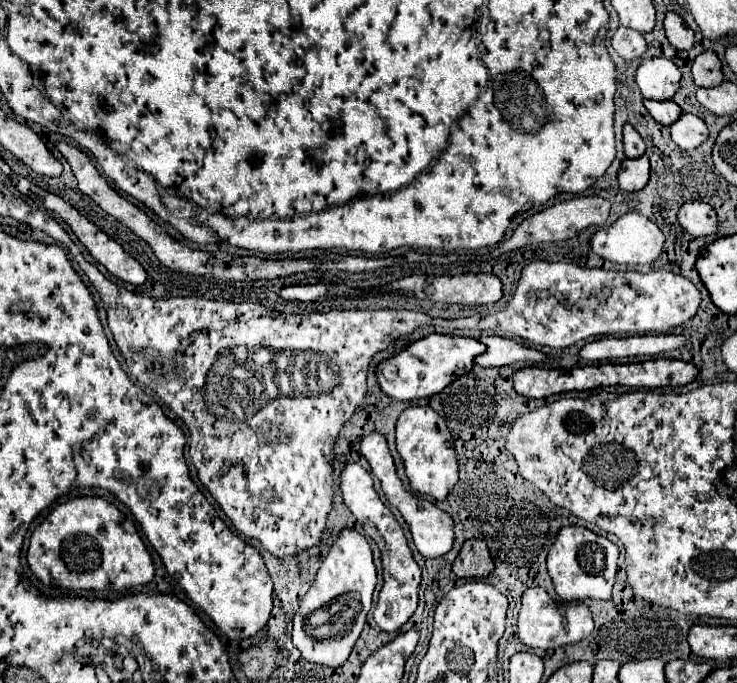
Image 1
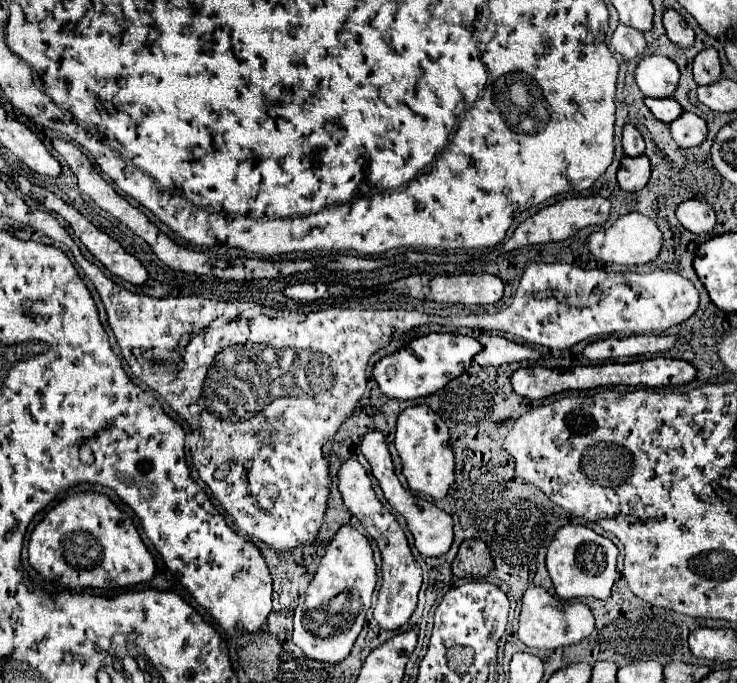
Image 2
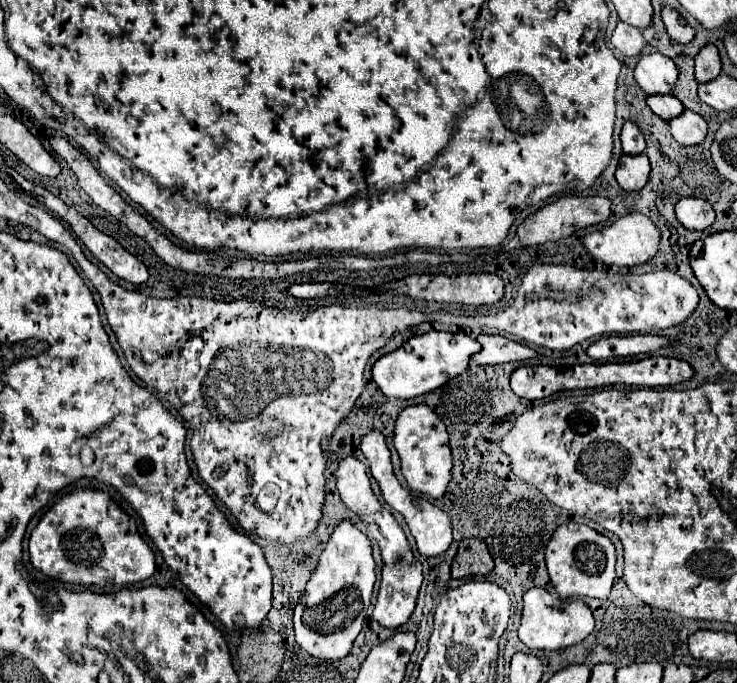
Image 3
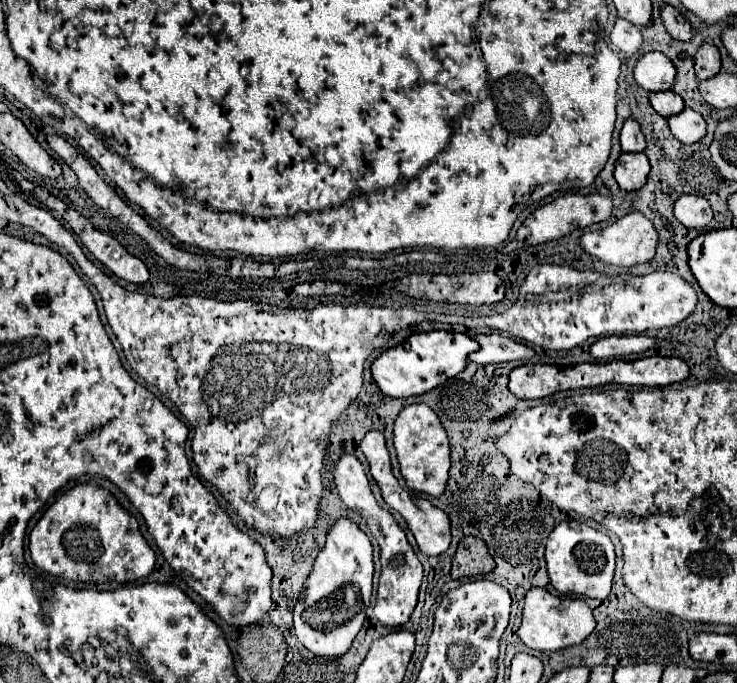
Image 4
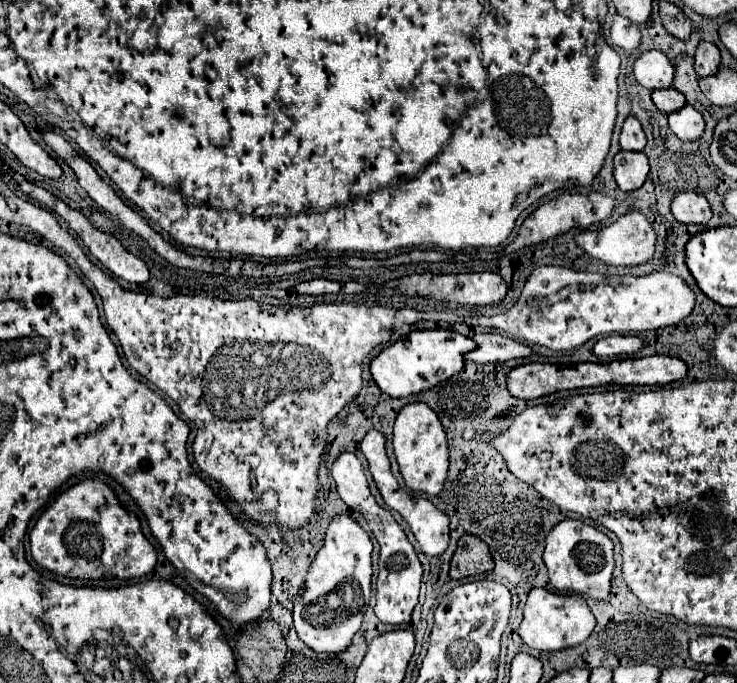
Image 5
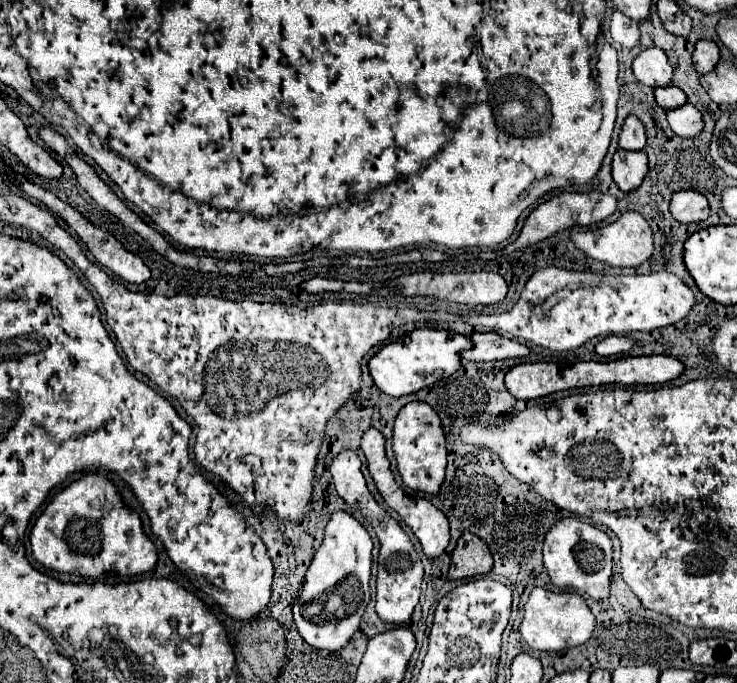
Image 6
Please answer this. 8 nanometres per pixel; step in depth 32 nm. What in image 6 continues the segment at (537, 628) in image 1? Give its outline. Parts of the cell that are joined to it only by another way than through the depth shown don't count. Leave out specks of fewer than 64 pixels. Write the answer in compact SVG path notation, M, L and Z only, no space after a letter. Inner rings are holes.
M534 588L528 602L524 620L520 624L520 634L534 650L556 652L586 644L596 626L594 614L586 606L586 600L576 592L550 592L546 588Z

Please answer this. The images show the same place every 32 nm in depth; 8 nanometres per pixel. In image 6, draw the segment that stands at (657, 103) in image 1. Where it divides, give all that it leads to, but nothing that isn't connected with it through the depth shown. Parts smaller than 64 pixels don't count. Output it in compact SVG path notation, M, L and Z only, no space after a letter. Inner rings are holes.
M664 86L664 88L656 88L656 102L658 106L662 106L664 110L670 110L674 106L682 106L686 102L686 94L678 88L678 86Z

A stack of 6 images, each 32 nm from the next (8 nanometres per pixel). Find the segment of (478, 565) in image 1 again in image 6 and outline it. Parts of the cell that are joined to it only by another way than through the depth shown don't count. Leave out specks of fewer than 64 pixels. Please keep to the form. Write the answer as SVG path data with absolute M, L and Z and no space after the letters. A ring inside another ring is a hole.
M464 532L458 538L458 544L450 558L452 558L448 572L450 580L472 578L472 576L488 574L492 570L492 554L488 546L472 532Z

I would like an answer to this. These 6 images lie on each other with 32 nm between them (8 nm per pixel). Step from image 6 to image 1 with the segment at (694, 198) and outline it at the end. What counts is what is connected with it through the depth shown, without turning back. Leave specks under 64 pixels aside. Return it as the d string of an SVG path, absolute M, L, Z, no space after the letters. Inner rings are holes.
M686 202L678 210L678 222L692 236L710 236L716 232L718 216L704 202Z

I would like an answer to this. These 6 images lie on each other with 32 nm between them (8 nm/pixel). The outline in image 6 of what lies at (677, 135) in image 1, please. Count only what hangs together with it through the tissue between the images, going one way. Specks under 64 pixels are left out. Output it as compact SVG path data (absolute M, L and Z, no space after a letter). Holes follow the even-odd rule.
M684 104L680 108L674 108L674 110L668 110L668 124L670 128L682 136L682 138L692 138L696 134L700 134L704 122L702 122L702 114L698 112L696 106L692 104Z

